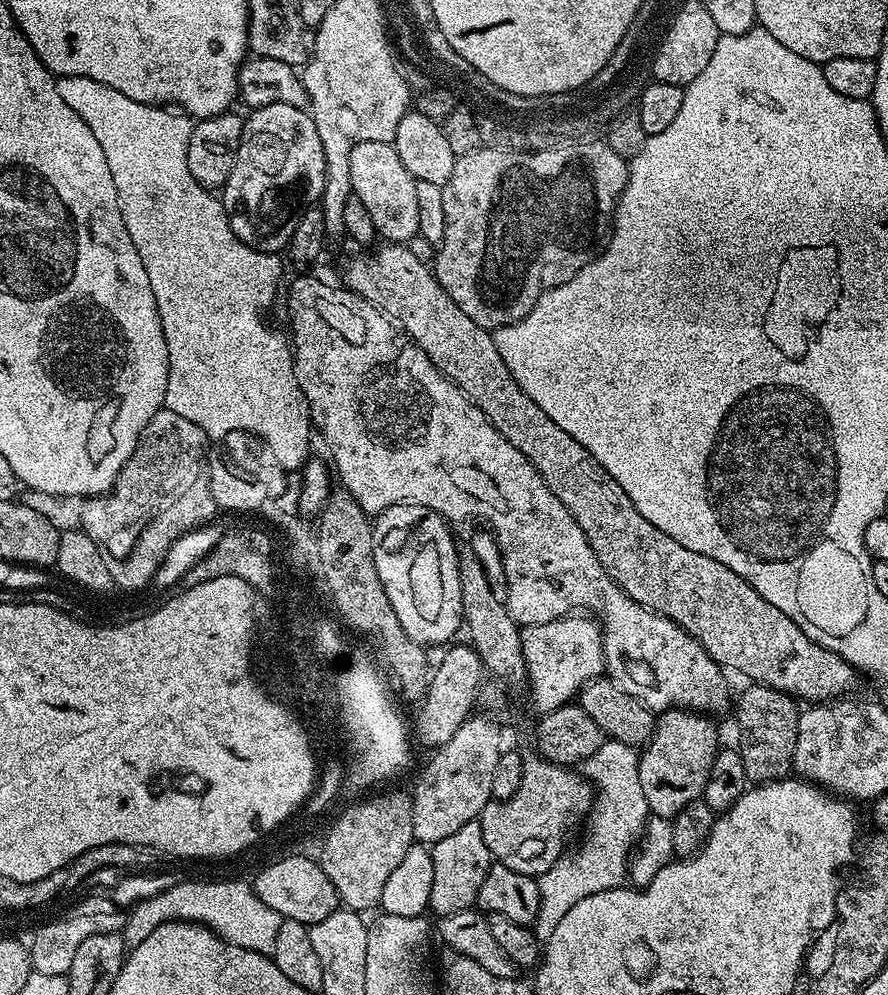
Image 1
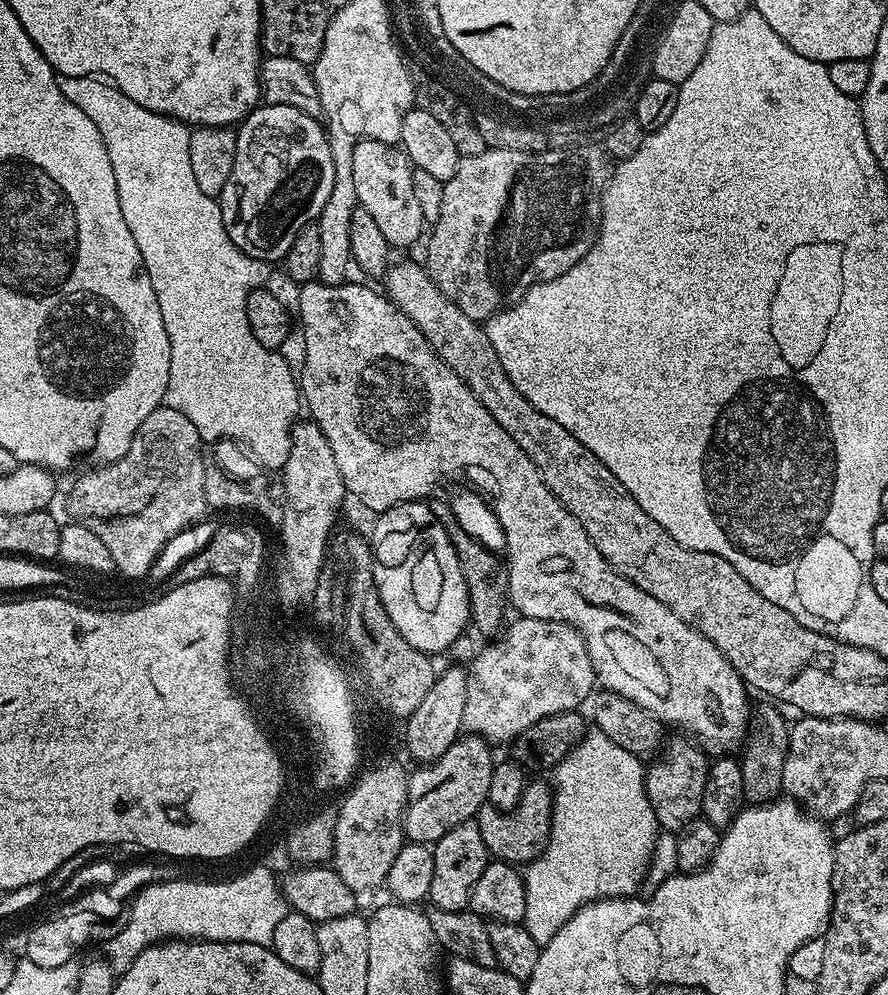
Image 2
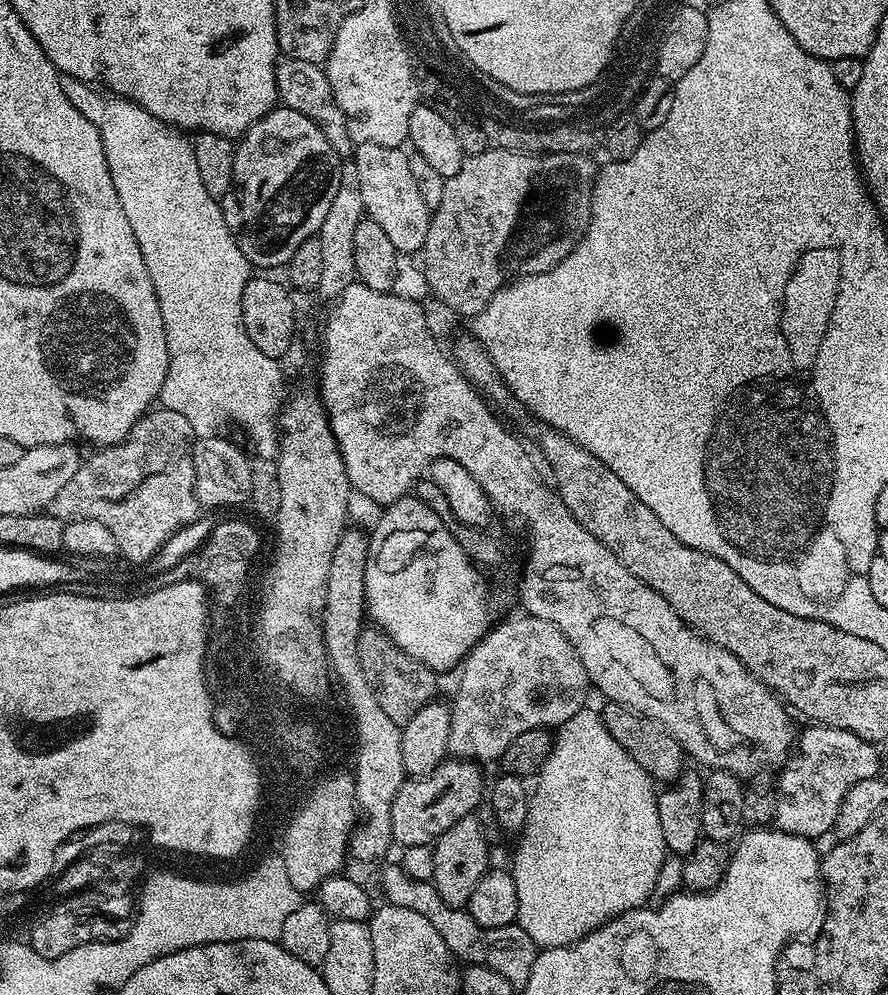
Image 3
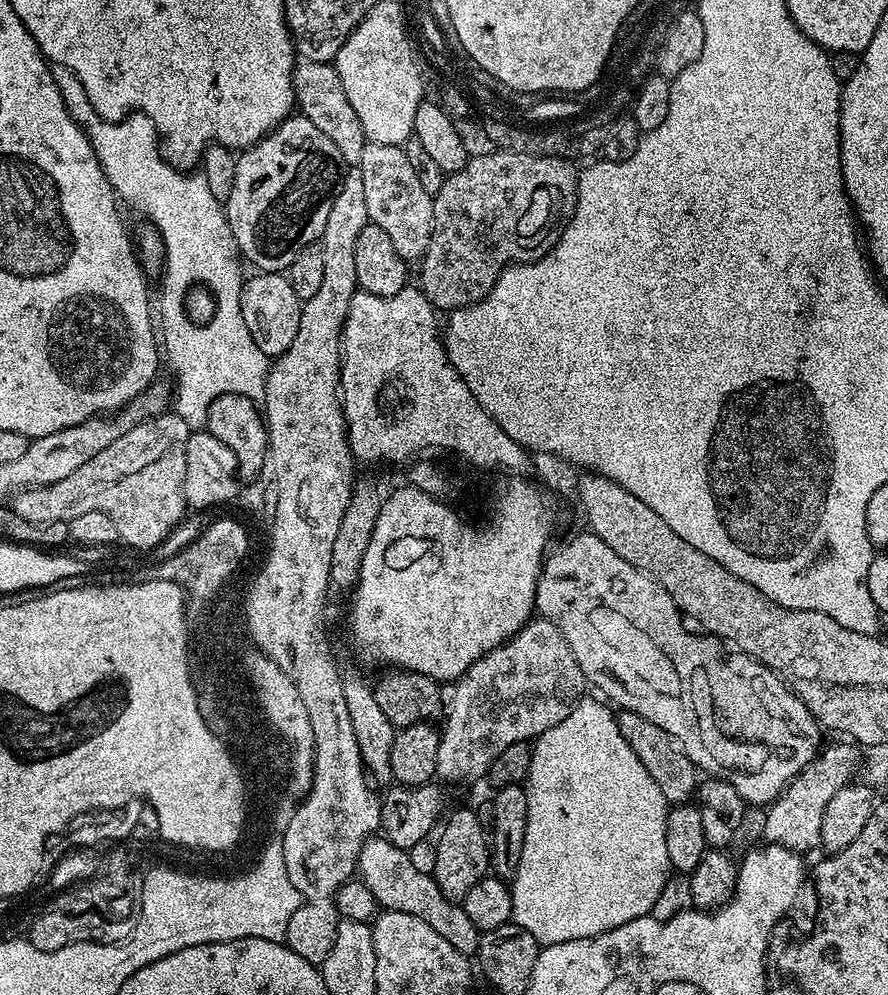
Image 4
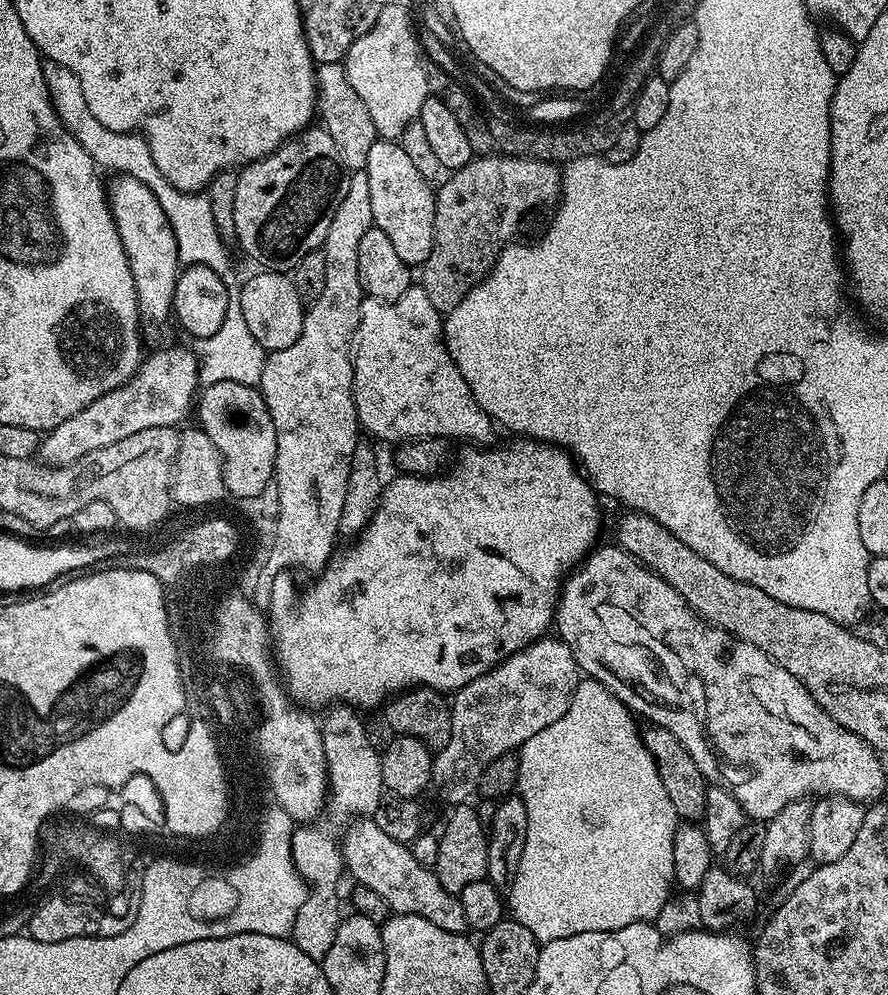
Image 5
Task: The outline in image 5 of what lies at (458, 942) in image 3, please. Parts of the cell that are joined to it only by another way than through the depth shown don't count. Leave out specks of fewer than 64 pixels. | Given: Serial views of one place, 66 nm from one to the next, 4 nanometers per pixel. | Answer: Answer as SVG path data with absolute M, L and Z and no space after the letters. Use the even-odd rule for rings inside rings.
M372 818L357 819L348 830L342 836L344 866L347 875L353 876L359 887L374 890L380 897L386 898L393 913L426 918L426 922L434 922L434 926L442 926L442 930L461 934L469 931L459 895L447 892L442 882L438 882L435 871L414 858L409 845L394 842L394 838L385 834Z

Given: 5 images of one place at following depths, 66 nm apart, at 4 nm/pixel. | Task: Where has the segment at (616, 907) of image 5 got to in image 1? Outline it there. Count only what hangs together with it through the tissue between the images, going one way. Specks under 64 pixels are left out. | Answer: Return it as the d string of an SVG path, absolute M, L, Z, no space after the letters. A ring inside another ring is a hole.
M611 738L605 739L604 744L584 760L582 775L594 789L594 799L586 816L588 833L576 852L561 856L546 874L538 877L540 905L534 931L540 941L548 941L550 934L554 934L554 926L562 922L570 906L582 902L582 898L590 898L590 894L619 888L625 883L634 852L632 843L643 834L644 823L650 820L642 785L638 783L639 761L637 749Z

